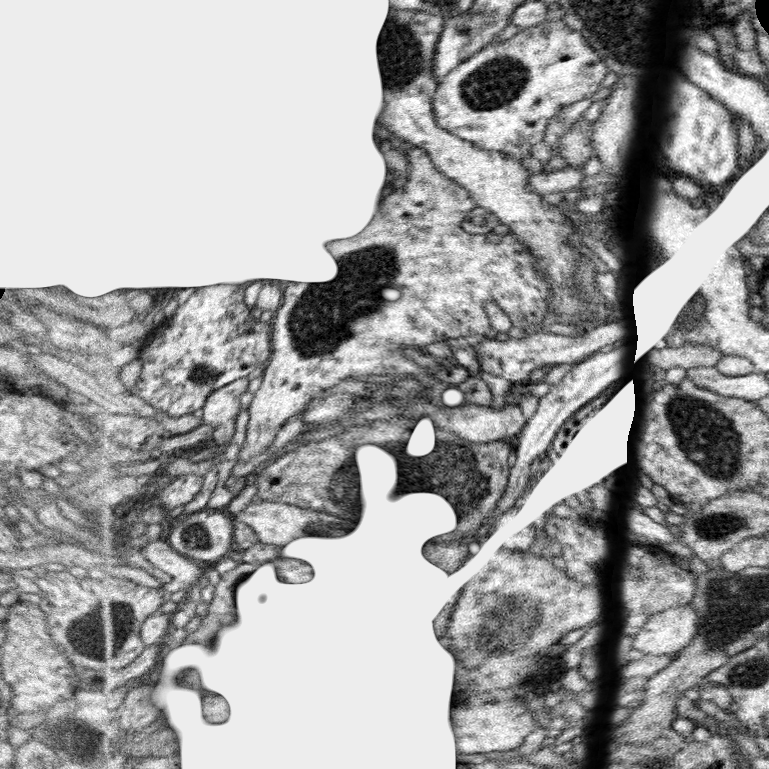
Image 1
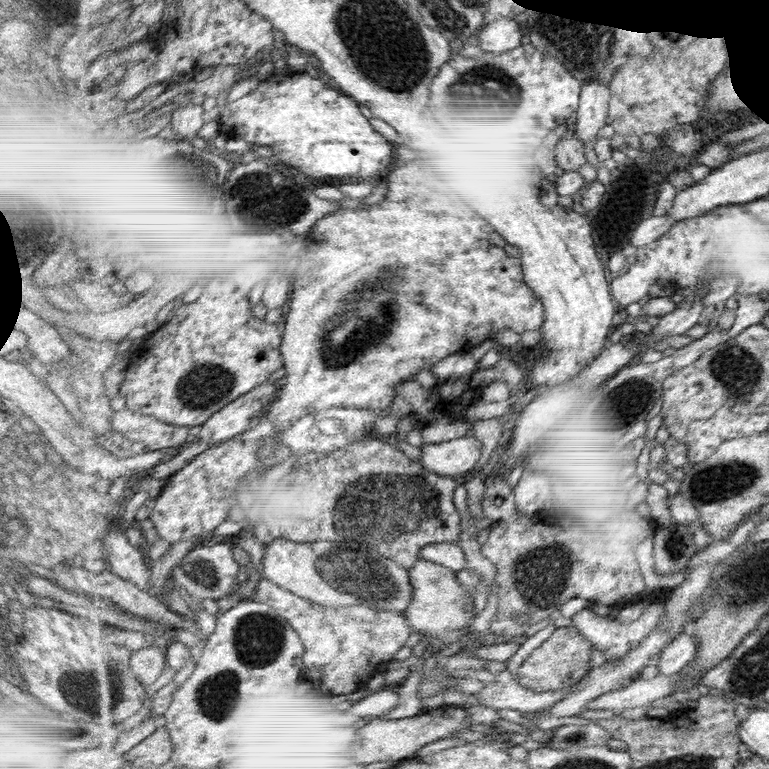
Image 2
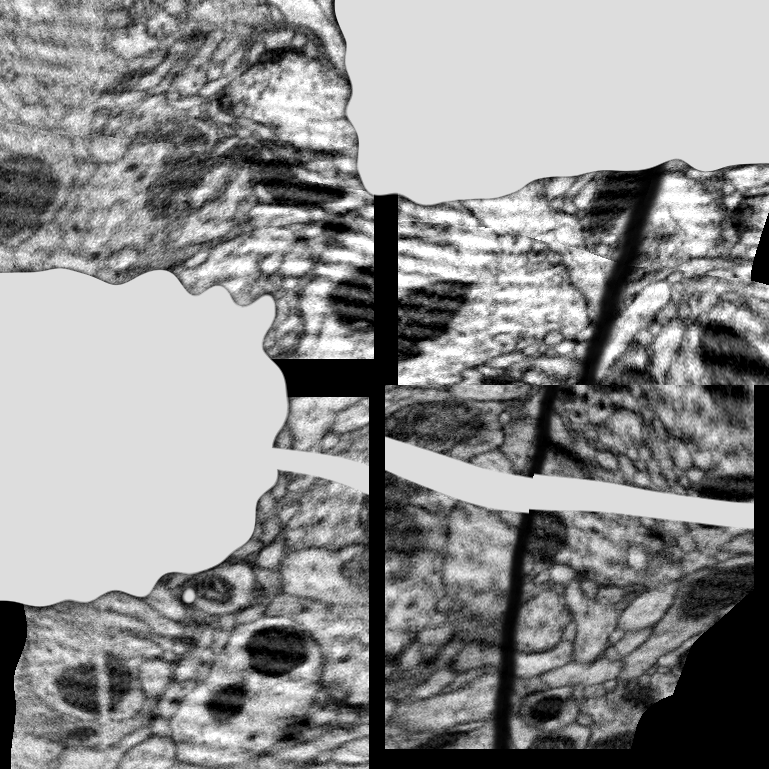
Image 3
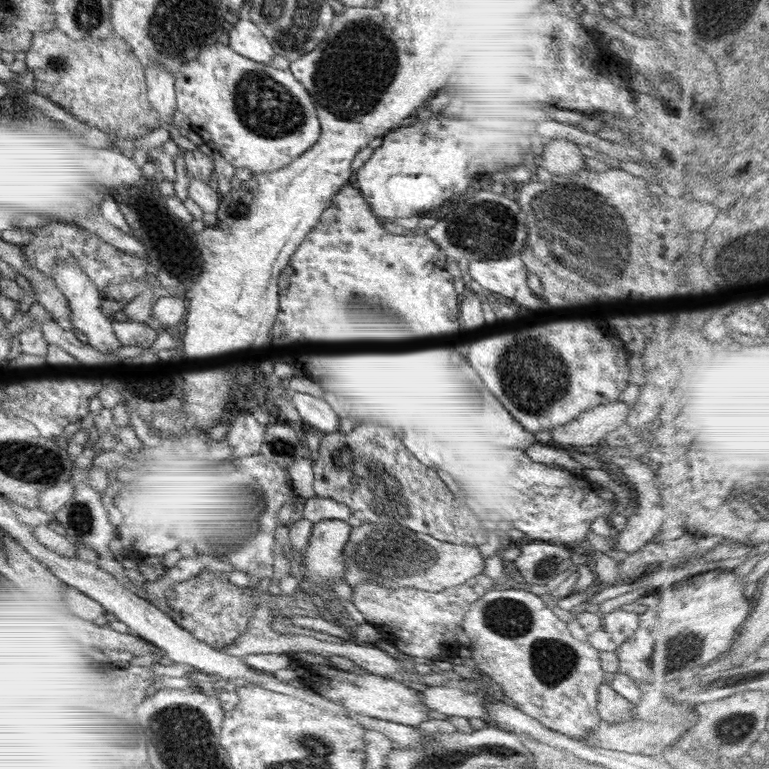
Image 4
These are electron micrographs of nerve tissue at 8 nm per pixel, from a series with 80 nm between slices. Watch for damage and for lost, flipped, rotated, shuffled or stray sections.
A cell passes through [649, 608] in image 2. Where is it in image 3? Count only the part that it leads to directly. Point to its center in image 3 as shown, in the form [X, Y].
[595, 625]

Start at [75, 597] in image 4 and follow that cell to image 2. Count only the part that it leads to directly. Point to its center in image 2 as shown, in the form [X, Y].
[676, 659]

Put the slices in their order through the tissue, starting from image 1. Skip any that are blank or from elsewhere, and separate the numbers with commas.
1, 3, 2, 4

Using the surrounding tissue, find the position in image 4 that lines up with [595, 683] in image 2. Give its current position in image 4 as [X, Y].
[172, 633]

